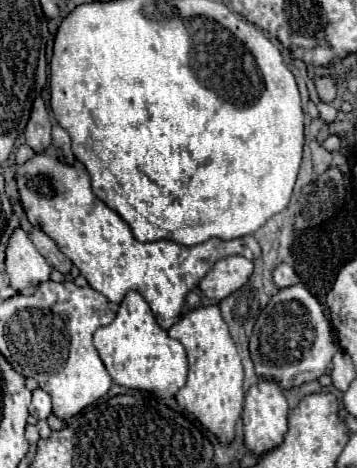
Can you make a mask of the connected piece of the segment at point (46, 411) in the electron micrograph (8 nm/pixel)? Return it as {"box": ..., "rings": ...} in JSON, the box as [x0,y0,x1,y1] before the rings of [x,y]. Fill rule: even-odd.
{"box":[29,389,51,419],"rings":[[[43,389],[33,391],[33,401],[29,405],[29,413],[37,419],[47,419],[51,415],[51,397]]]}

